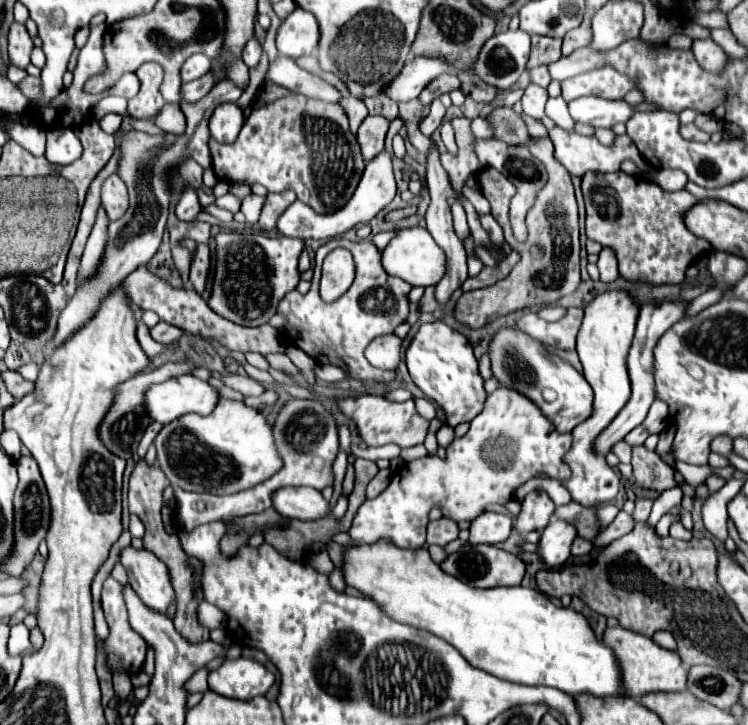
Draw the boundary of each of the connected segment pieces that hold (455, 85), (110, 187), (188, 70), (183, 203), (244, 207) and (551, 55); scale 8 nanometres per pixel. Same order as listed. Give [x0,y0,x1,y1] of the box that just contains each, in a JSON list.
[[421,76,461,104],[101,174,129,220],[181,54,211,82],[175,186,201,220],[241,194,265,224],[527,36,561,70]]

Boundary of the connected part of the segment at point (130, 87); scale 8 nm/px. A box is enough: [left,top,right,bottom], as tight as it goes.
[105,72,139,98]

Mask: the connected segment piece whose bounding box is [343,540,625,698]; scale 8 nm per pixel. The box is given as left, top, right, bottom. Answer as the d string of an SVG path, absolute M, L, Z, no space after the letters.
M385 540L379 544L361 544L361 546L347 548L343 570L345 570L345 582L361 590L371 600L375 600L391 618L443 638L445 642L455 646L471 666L483 672L525 686L551 686L571 696L577 694L591 694L597 698L625 696L621 666L613 650L595 636L585 616L571 608L555 606L545 594L541 594L535 588L503 586L503 588L479 590L467 586L455 576L445 574L431 560L425 548L403 550L393 546L391 542L387 544Z

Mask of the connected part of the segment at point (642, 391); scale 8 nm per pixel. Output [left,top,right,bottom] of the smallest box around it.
[595,302,687,454]

